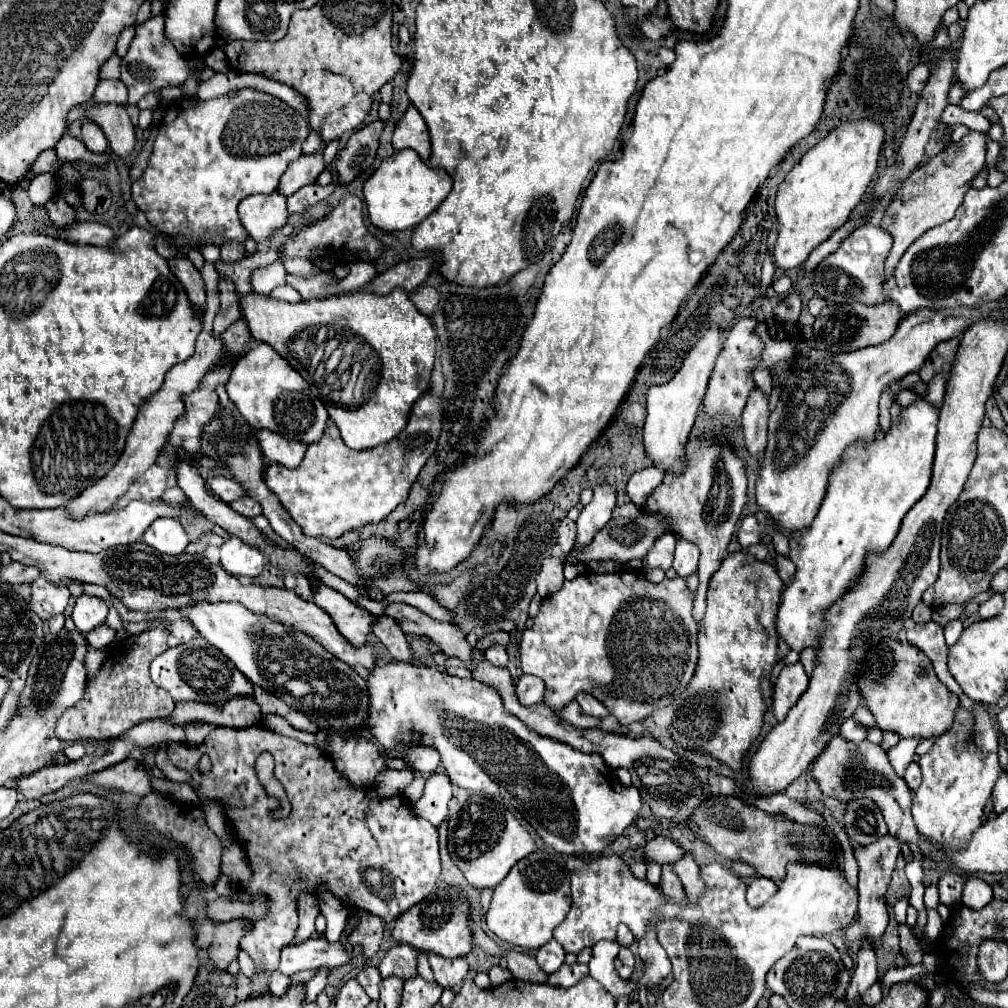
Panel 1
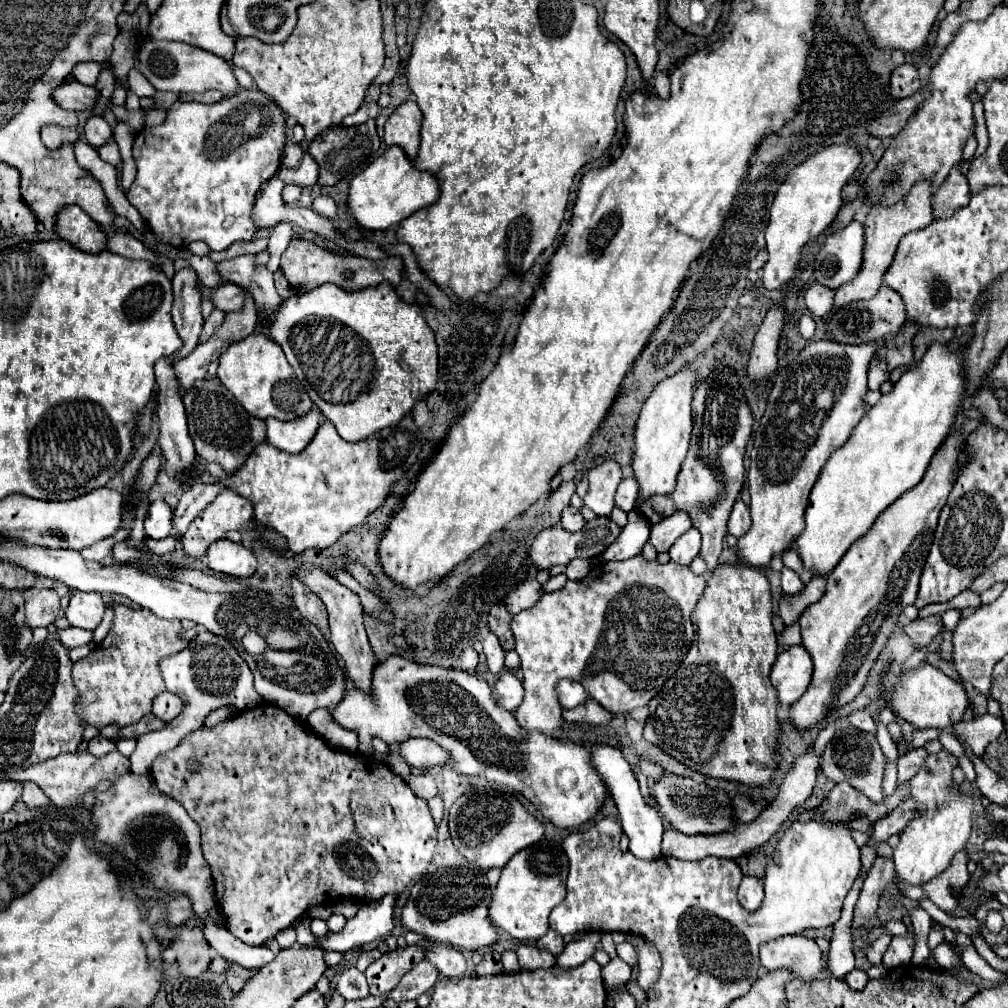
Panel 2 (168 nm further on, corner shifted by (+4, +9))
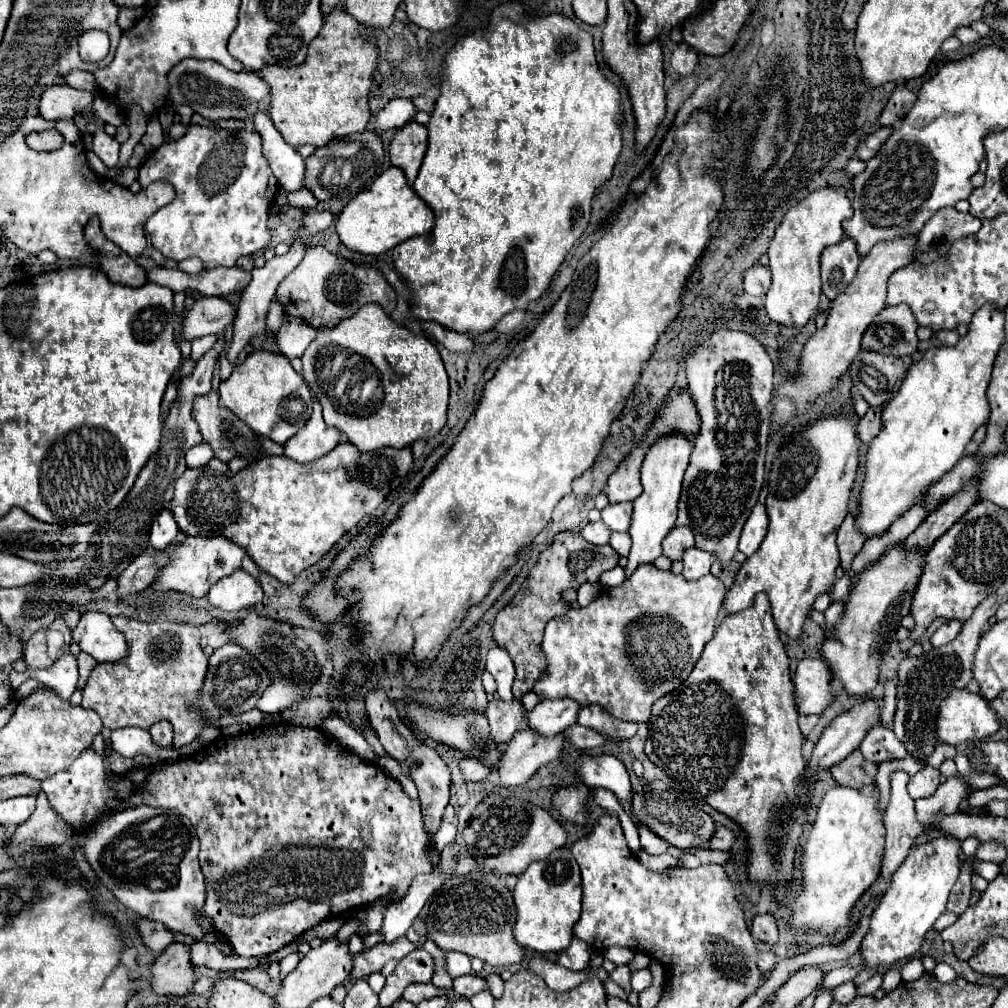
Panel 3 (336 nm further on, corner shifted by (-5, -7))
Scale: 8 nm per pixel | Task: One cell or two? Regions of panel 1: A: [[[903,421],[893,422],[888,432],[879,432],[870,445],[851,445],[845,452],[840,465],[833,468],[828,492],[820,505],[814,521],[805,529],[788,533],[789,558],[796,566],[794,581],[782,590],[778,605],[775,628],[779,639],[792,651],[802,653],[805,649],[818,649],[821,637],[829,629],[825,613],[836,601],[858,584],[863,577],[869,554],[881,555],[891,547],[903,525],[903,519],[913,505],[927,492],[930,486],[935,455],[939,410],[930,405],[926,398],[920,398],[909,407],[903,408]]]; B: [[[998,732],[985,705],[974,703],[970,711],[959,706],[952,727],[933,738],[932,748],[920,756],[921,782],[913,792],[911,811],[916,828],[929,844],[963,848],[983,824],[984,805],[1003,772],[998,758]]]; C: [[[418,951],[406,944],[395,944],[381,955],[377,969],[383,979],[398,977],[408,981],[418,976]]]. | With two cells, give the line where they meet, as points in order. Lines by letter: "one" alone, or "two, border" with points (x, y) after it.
A: one
B: one
C: one

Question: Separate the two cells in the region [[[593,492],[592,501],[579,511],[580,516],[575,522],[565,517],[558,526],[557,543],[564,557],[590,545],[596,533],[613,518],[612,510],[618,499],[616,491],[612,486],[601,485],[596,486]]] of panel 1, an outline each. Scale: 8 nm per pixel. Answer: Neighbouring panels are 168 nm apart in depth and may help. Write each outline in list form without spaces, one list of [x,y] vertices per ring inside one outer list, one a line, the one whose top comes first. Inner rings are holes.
[[[596,486],[593,490],[594,497],[580,512],[576,519],[577,537],[573,551],[584,548],[585,545],[592,543],[592,538],[600,532],[610,521],[612,510],[617,503],[617,493],[612,486]]]
[[[565,517],[558,526],[558,547],[562,550],[563,556],[572,554],[577,537],[577,525],[572,519]]]

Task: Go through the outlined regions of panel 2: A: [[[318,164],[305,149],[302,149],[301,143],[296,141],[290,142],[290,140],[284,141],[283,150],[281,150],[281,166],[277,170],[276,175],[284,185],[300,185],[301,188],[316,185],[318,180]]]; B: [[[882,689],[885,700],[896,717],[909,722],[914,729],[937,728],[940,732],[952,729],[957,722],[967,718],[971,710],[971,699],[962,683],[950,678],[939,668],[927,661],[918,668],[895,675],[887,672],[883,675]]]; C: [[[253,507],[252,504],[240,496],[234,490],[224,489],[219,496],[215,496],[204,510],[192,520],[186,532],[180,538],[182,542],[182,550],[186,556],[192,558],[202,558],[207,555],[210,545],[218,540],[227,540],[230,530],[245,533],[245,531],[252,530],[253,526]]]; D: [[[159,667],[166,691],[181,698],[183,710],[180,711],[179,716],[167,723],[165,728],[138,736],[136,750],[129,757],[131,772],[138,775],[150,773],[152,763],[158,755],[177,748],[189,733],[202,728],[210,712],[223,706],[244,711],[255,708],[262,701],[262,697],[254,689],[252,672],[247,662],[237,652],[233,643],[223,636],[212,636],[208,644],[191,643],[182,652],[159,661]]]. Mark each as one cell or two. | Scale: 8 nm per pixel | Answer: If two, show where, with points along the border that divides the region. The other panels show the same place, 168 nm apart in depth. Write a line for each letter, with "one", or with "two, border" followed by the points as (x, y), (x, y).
A: two, border (305, 150), (297, 167), (290, 169), (281, 165)
B: one
C: one
D: one

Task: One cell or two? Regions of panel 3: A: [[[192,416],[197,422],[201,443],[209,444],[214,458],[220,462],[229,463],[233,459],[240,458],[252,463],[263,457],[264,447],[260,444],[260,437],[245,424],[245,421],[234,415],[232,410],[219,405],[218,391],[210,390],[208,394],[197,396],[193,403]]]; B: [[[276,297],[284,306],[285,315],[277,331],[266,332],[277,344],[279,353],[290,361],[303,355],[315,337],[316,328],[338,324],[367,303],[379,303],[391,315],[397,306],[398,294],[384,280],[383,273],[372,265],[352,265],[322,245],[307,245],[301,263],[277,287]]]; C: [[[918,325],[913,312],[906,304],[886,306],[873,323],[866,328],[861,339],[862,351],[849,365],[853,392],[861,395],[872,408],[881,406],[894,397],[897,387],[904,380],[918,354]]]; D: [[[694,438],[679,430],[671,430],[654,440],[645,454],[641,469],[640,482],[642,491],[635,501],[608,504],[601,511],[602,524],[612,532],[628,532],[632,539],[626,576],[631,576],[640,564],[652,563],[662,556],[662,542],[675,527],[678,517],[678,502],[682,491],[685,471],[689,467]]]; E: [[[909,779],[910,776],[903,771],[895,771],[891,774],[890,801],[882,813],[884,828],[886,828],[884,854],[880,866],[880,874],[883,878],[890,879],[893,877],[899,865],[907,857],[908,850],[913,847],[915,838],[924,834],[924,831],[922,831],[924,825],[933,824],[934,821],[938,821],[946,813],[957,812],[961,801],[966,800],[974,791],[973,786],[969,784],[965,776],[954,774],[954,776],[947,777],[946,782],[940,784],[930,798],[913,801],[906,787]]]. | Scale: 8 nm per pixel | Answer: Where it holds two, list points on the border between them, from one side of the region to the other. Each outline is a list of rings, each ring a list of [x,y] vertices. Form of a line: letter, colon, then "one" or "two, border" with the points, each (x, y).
A: one
B: two, border (285, 315), (300, 317), (314, 329)
C: two, border (862, 351), (869, 350), (894, 356), (908, 355), (912, 357)
D: two, border (633, 501), (631, 516), (628, 531)
E: two, border (915, 801), (915, 817), (922, 826)

